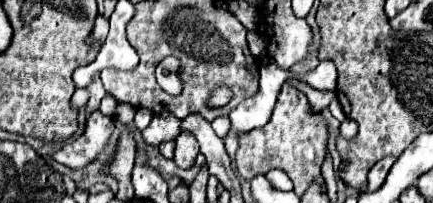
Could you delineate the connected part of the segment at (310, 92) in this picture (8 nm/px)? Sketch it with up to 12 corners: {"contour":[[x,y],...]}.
{"contour":[[306,82],[292,84],[308,96],[312,110],[320,112],[336,98],[336,92],[322,92]]}

